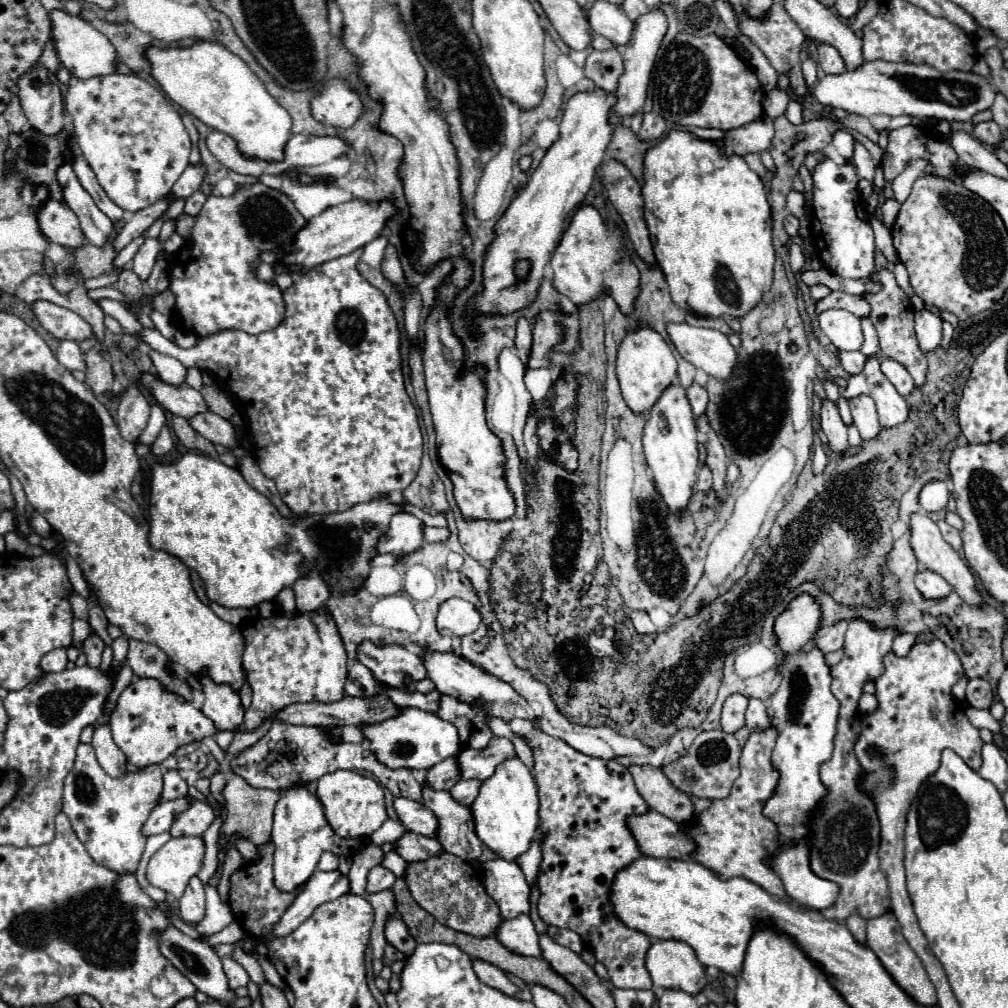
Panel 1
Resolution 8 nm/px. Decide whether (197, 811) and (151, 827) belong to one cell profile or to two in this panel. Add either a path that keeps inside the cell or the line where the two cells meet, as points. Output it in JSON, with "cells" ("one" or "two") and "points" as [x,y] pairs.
{"cells":"two","points":[[169,831],[172,827],[173,819],[178,814],[180,814],[181,811],[184,811],[186,810],[186,808],[188,808],[188,798]]}

